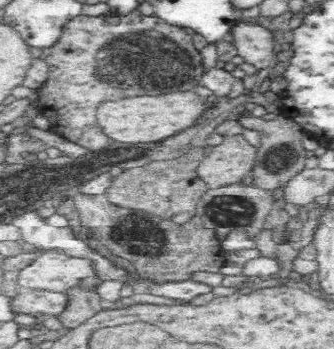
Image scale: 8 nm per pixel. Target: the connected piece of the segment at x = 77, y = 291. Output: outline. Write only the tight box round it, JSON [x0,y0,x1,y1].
[58,285,104,329]

